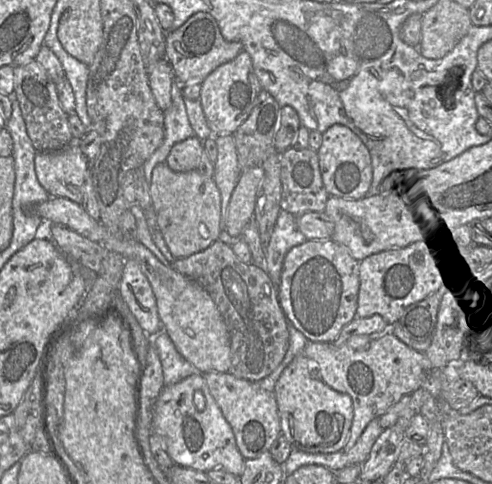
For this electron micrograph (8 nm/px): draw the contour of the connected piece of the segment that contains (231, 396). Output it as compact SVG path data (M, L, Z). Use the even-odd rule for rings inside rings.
M229 372L201 373L211 395L235 436L239 452L246 459L255 459L269 451L281 435L280 416L274 391L261 389L257 382L240 379Z

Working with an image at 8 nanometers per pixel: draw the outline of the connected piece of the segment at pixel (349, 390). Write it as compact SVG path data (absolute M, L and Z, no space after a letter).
M389 330L382 334L352 336L339 346L335 346L333 343L308 341L304 347L303 354L317 362L320 379L326 385L351 397L353 419L350 434L343 451L348 451L355 445L369 422L386 413L403 396L411 394L420 388L425 381L425 376L432 370L425 353L412 349Z

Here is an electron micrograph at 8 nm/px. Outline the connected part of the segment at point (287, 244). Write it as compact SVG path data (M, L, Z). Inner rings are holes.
M281 210L268 244L264 247L264 268L272 282L278 286L283 262L288 251L305 242L307 238L298 229L297 216Z

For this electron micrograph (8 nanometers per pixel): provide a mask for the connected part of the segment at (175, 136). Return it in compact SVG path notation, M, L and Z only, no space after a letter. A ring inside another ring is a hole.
M173 80L171 87L171 106L163 111L164 115L164 139L162 144L145 161L143 170L148 184L152 179L153 168L160 163L165 162L171 148L174 144L181 142L189 137L194 137L195 132L192 129L182 96L182 85Z

